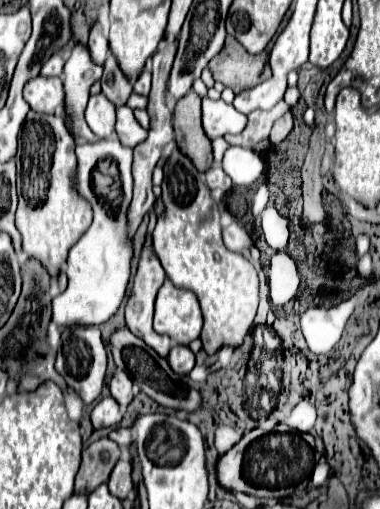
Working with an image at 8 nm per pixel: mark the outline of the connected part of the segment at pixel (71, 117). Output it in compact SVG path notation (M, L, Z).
M78 45L72 51L72 57L64 65L64 89L66 89L66 107L64 107L64 121L70 133L86 143L94 143L96 137L92 135L84 111L88 103L90 87L102 79L102 67L92 63L90 53L86 47Z

